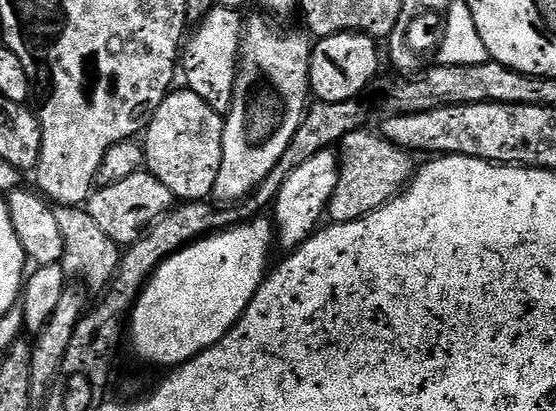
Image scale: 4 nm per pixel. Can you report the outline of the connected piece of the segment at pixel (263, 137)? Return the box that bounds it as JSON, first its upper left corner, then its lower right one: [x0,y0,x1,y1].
[213,16,312,205]

